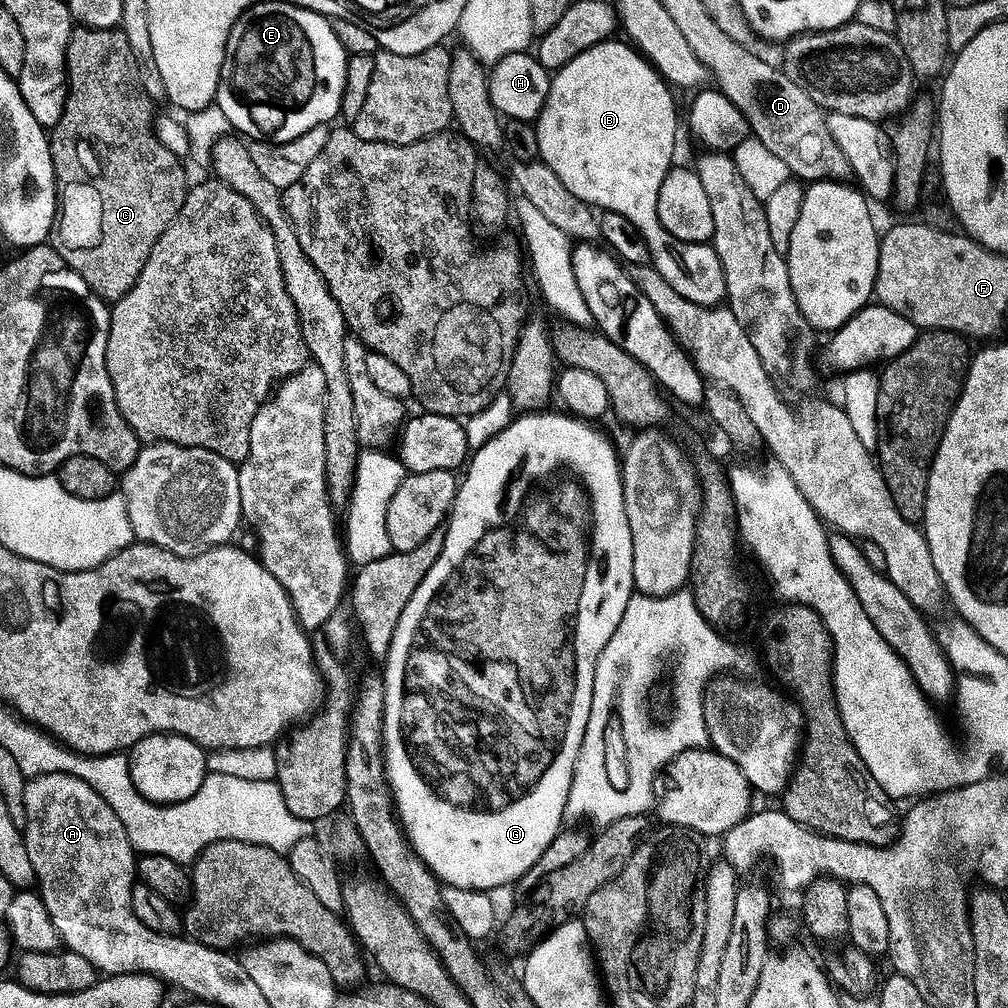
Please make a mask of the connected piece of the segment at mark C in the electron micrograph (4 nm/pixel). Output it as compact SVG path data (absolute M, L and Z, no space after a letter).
M81 26L77 27L68 46L67 87L68 98L65 102L65 110L61 121L50 132L56 183L59 195L62 197L62 207L58 212L58 236L60 232L58 251L69 267L85 280L87 286L96 296L105 302L115 302L126 298L126 294L130 294L130 290L134 290L142 270L146 270L146 262L150 262L150 254L154 254L154 246L160 241L162 234L166 234L166 230L170 230L174 218L178 218L178 214L182 210L190 191L188 172L184 169L183 162L156 137L156 128L152 125L152 119L156 116L155 110L152 109L154 101L150 94L147 93L146 86L143 85L139 64L135 60L134 53L130 48L130 42L127 41L124 31L115 28L90 29Z

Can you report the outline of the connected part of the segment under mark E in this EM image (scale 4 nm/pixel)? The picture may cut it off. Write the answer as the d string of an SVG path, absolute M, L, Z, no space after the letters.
M257 2L241 14L232 28L215 103L241 137L252 142L263 138L277 144L290 143L315 127L331 125L331 120L340 116L340 108L344 105L348 57L342 42L338 42L334 34L329 17L297 8L292 2Z

